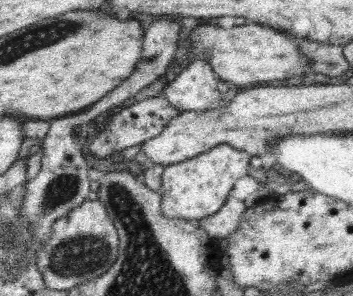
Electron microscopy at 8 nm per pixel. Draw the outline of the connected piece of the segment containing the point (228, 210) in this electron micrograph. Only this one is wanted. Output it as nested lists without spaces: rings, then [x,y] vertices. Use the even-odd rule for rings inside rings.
[[[229,196],[215,214],[189,221],[202,228],[210,237],[217,237],[221,240],[237,230],[246,208],[247,205],[242,200]]]

